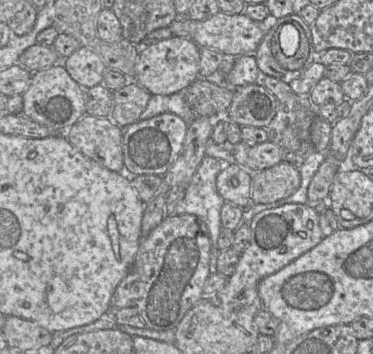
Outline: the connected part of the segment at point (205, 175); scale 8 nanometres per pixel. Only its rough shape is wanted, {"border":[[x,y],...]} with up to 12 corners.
{"border":[[205,156],[172,215],[207,226],[210,275],[217,273],[220,212],[216,177],[228,162]]}

